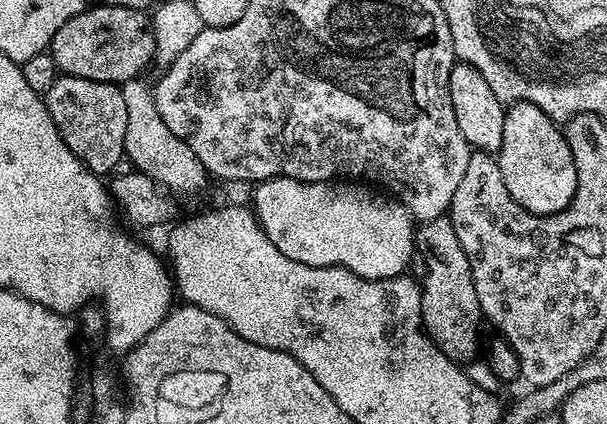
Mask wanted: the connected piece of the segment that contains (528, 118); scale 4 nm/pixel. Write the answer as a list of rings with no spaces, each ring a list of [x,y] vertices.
[[[516,100],[504,115],[498,161],[510,194],[532,214],[557,214],[567,210],[576,195],[576,158],[557,119],[531,101]]]

